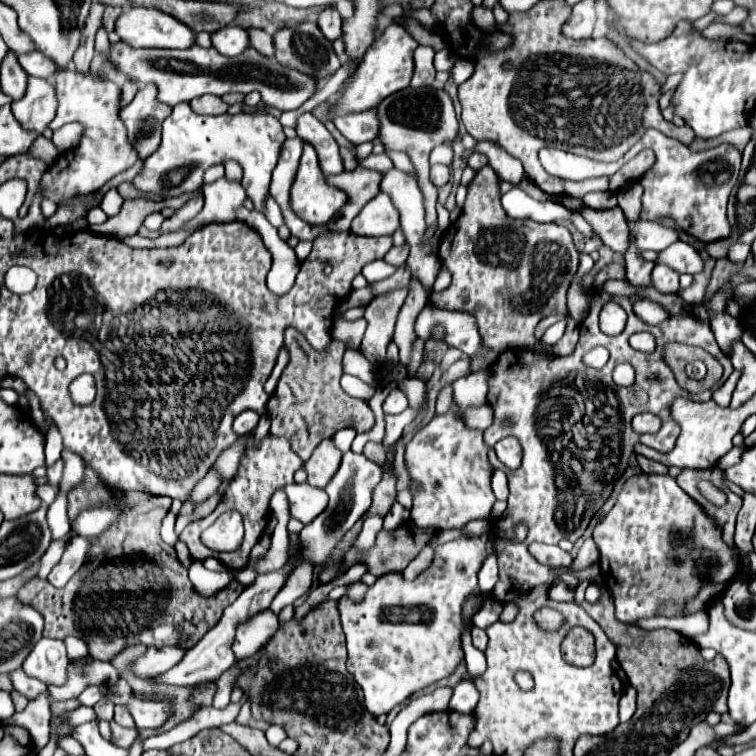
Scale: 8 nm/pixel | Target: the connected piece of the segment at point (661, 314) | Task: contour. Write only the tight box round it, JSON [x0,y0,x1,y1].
[635,299,669,325]

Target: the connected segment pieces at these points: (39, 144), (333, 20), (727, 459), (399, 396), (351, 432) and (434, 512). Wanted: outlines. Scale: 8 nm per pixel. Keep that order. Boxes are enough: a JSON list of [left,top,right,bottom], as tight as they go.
[[29,135,57,163],[319,7,341,41],[717,445,747,469],[383,389,409,415],[333,427,357,453],[405,373,495,529]]

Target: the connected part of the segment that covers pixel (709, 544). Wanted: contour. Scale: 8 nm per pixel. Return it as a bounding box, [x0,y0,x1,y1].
[593,473,741,625]

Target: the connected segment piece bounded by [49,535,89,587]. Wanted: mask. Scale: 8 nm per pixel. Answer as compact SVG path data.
M79 535L69 541L63 557L59 559L59 563L49 573L49 583L53 587L63 587L83 567L83 563L87 561L85 559L87 551L89 551L87 547L89 547L89 541L81 539Z

